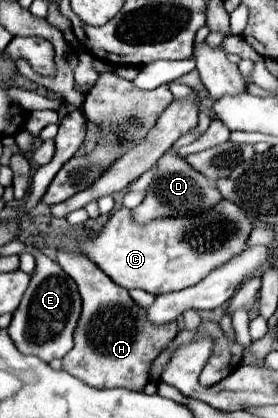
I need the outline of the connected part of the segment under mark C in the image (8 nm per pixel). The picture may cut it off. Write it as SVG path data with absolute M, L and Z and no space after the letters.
M227 199L195 217L159 217L143 225L135 223L131 209L119 209L97 237L83 243L83 255L95 261L117 285L163 295L197 285L213 269L239 255L247 247L251 229L249 217Z

